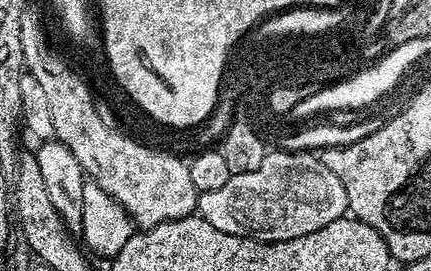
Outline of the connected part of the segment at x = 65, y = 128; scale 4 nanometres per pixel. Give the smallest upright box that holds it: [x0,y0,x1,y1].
[21,19,201,230]

